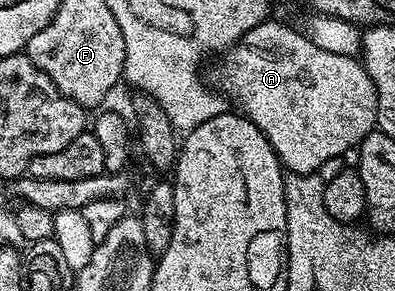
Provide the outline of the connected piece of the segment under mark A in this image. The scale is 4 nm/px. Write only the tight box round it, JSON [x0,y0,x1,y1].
[217,22,378,175]

